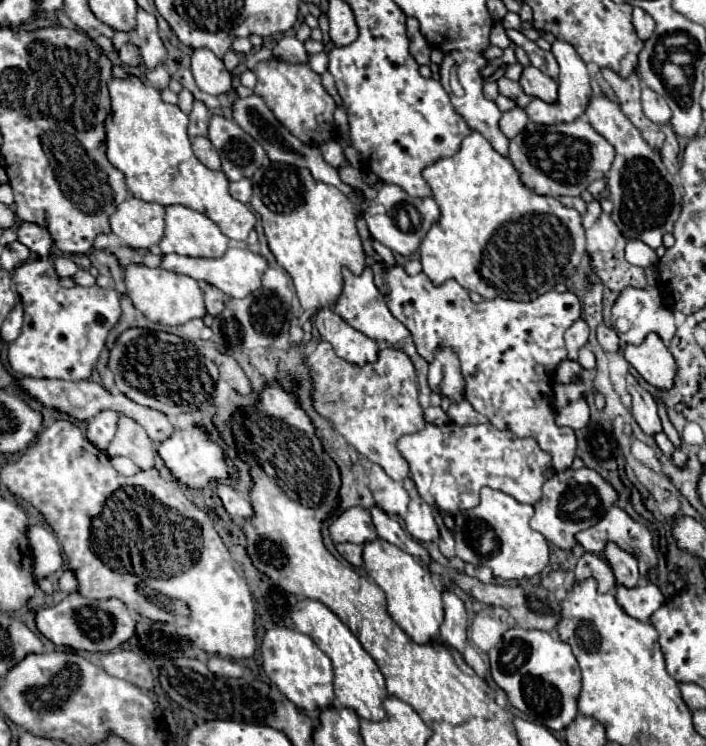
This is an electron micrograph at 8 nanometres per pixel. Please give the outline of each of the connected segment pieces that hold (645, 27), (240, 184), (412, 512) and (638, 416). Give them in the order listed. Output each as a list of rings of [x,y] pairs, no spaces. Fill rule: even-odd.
[[[633,9],[633,27],[635,27],[635,33],[641,41],[647,41],[651,35],[653,35],[653,29],[655,29],[655,21],[643,11],[643,9]]]
[[[241,179],[241,181],[231,183],[231,195],[241,203],[249,203],[249,199],[251,199],[251,181]]]
[[[415,495],[409,503],[409,513],[405,517],[405,529],[417,541],[437,541],[439,539],[439,529],[433,519],[431,507],[419,495]]]
[[[627,375],[627,389],[631,395],[631,413],[639,423],[639,427],[643,429],[643,433],[651,437],[661,433],[663,427],[661,427],[661,419],[657,415],[657,403],[653,401],[653,397],[631,375]]]

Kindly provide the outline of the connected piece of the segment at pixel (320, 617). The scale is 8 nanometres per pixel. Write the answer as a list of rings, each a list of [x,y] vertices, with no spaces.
[[[299,599],[297,605],[293,607],[291,619],[295,623],[295,629],[299,633],[309,635],[315,645],[331,659],[333,663],[333,673],[335,673],[335,697],[337,705],[347,707],[355,711],[359,717],[369,719],[369,721],[381,721],[387,713],[383,709],[383,701],[387,697],[385,689],[385,679],[373,661],[373,657],[363,649],[359,639],[351,633],[351,629],[321,601],[315,599]]]

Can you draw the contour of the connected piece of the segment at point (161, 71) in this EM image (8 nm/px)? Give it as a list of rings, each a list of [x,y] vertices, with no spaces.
[[[157,65],[155,69],[149,69],[147,71],[147,79],[149,79],[149,83],[155,87],[155,89],[165,89],[167,85],[169,85],[169,73],[165,71],[165,67],[163,65]]]

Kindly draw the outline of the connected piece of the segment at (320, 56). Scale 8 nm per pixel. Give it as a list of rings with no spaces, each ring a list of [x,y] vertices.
[[[317,53],[317,55],[311,55],[309,57],[309,67],[315,71],[315,73],[323,73],[327,69],[327,55],[325,53]]]

